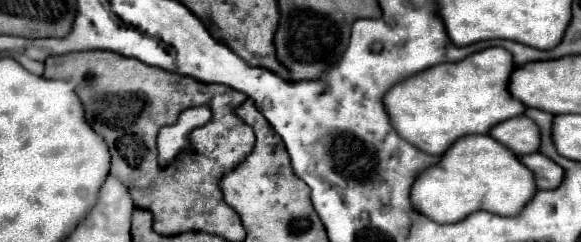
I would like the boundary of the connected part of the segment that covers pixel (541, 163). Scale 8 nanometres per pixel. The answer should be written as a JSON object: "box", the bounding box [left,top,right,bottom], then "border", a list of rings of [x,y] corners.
{"box":[519,152,563,190],"border":[[[533,152],[527,156],[519,156],[521,164],[525,164],[533,176],[535,176],[535,184],[539,190],[553,190],[561,184],[563,180],[563,168],[559,168],[551,158]]]}

